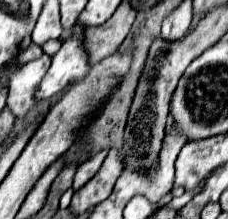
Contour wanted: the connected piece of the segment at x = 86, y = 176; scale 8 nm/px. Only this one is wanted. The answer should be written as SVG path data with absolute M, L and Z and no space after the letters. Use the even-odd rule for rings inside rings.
M104 149L104 151L98 151L92 159L88 159L86 163L82 163L80 167L78 167L78 171L76 171L76 175L74 175L74 191L78 191L80 187L84 187L96 173L98 173L98 169L100 169L100 165L102 165L102 161L106 159L106 155L108 155L108 149Z

